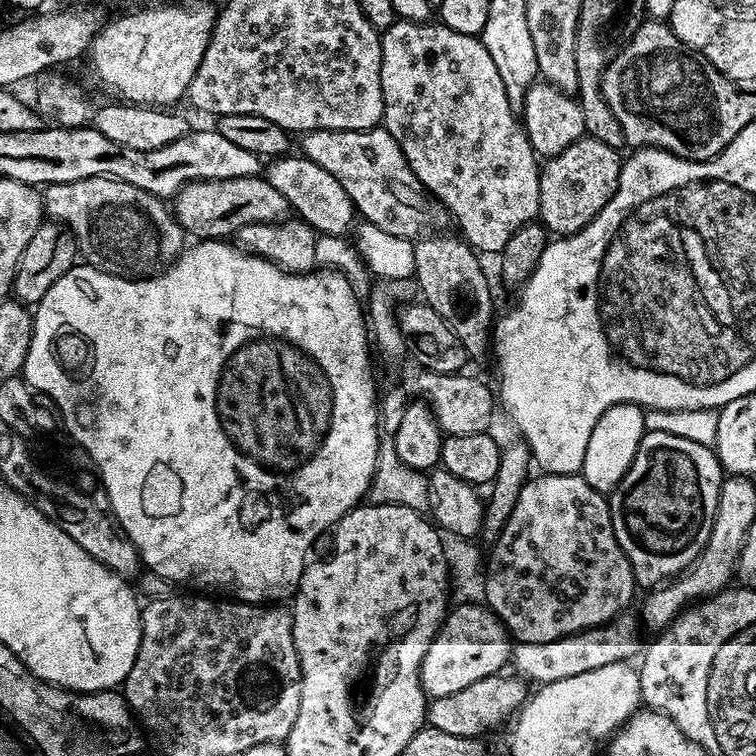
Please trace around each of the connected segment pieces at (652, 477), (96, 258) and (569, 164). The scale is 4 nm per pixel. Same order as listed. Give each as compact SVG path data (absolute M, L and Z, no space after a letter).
M645 431L629 469L610 493L614 534L630 562L637 585L663 585L695 564L714 526L721 479L720 460L712 448L690 442L690 438Z
M95 176L82 178L78 182L49 184L43 189L42 199L45 213L72 232L83 263L91 264L103 272L134 280L146 280L173 267L186 247L186 233L173 216L171 207L161 197L121 180Z
M585 134L581 140L566 146L562 154L547 157L540 171L539 223L557 237L573 236L610 202L620 177L621 153Z

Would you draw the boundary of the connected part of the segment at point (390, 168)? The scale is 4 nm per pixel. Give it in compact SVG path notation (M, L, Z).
M377 126L366 130L346 130L335 132L334 130L314 130L303 133L304 148L302 155L310 162L322 166L322 170L330 170L338 182L342 182L342 190L352 199L352 207L357 213L365 217L367 223L378 226L386 234L398 234L398 238L406 238L415 241L423 237L429 230L440 230L444 223L450 220L449 211L444 203L435 198L424 188L419 178L412 173L407 160L398 142L388 133L383 126Z

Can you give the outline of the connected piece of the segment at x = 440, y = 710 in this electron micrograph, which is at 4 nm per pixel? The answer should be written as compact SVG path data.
M515 674L487 676L463 690L457 690L455 694L446 694L446 698L432 700L428 706L426 724L427 727L443 730L446 734L476 738L481 735L479 732L484 732L487 728L496 728L500 723L503 725L511 721L529 695L529 685Z

